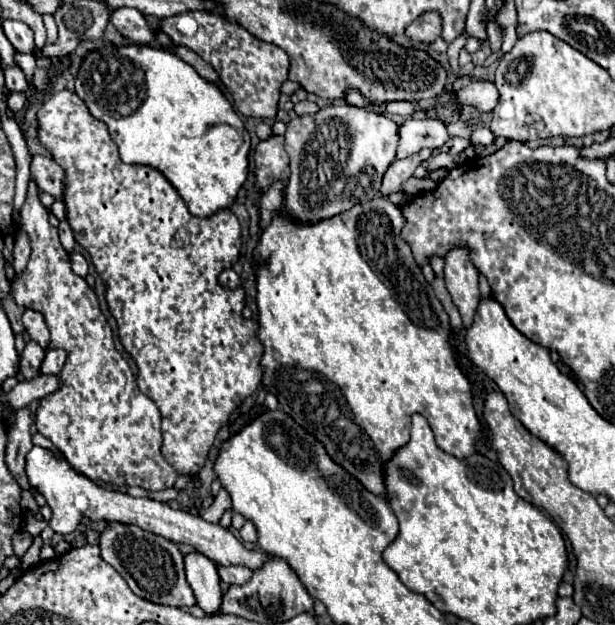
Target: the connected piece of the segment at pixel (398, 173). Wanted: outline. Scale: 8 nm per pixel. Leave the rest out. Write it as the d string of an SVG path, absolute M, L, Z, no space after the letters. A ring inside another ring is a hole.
M424 148L419 153L413 155L413 157L407 157L407 159L397 159L389 165L385 177L383 177L383 185L381 185L381 195L389 195L389 193L397 193L401 191L401 183L407 181L415 167L422 161L427 160L432 156L432 150Z

